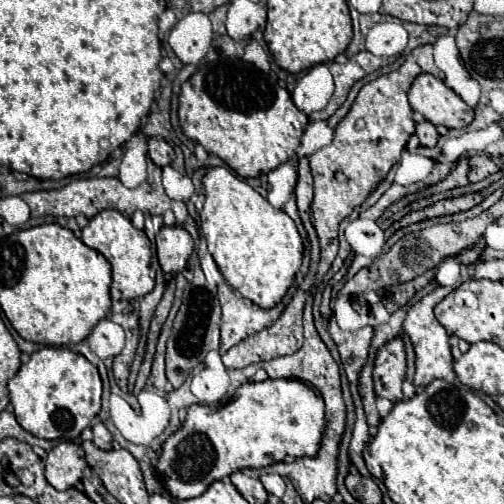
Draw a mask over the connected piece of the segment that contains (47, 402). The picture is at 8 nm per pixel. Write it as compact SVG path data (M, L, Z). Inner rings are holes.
M45 346L9 380L17 422L45 440L75 440L101 410L102 380L97 368L68 347Z

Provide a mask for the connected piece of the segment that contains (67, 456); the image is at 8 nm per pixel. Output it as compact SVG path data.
M59 442L49 454L47 454L47 460L45 460L45 478L47 482L57 488L57 490L67 490L71 486L75 486L79 480L81 480L81 472L87 468L87 462L85 462L85 452L81 450L81 446L73 444L73 442Z

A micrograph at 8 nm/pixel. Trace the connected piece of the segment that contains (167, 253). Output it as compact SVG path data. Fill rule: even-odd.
M163 226L157 234L157 258L163 272L179 274L193 252L193 238L181 226Z

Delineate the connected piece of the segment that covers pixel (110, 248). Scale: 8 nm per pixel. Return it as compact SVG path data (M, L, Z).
M101 210L95 214L89 224L81 230L81 240L101 252L111 268L113 268L113 284L111 284L111 298L113 300L135 300L145 296L155 286L155 270L151 268L151 242L143 230L137 230L129 216L117 210Z

